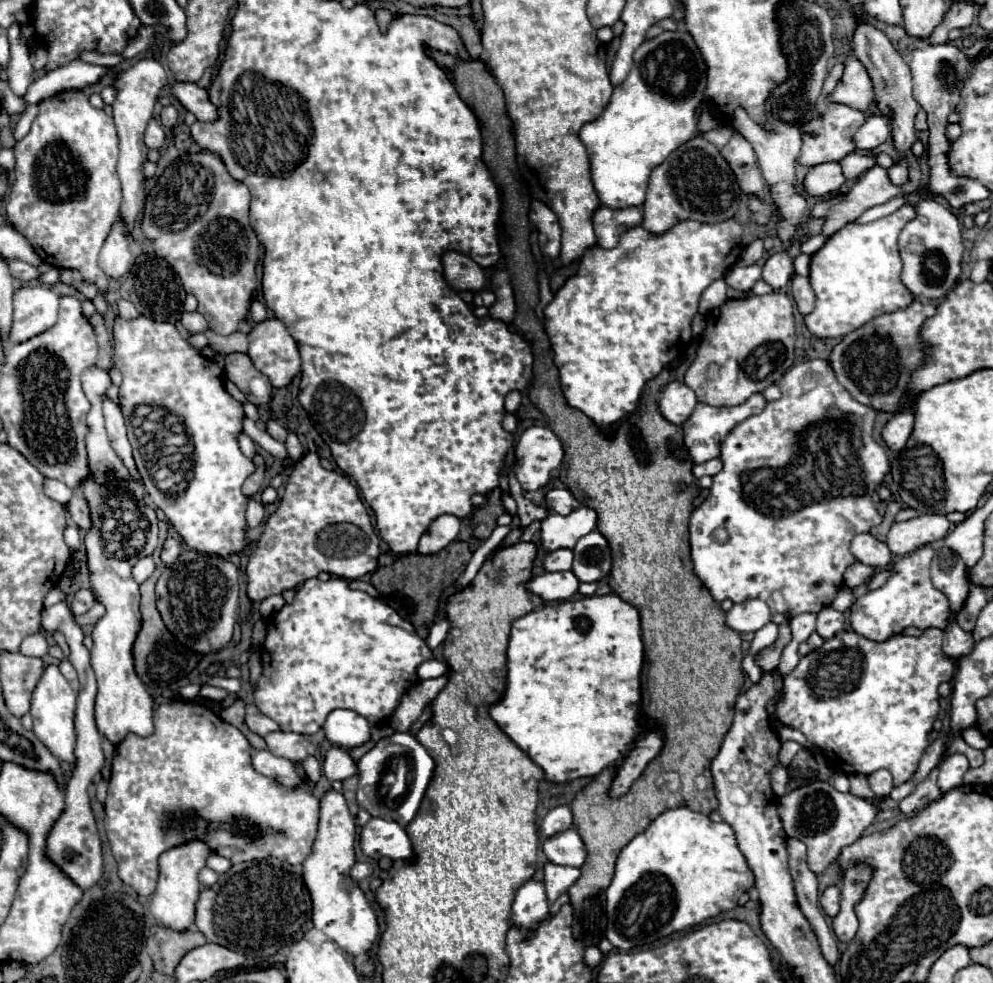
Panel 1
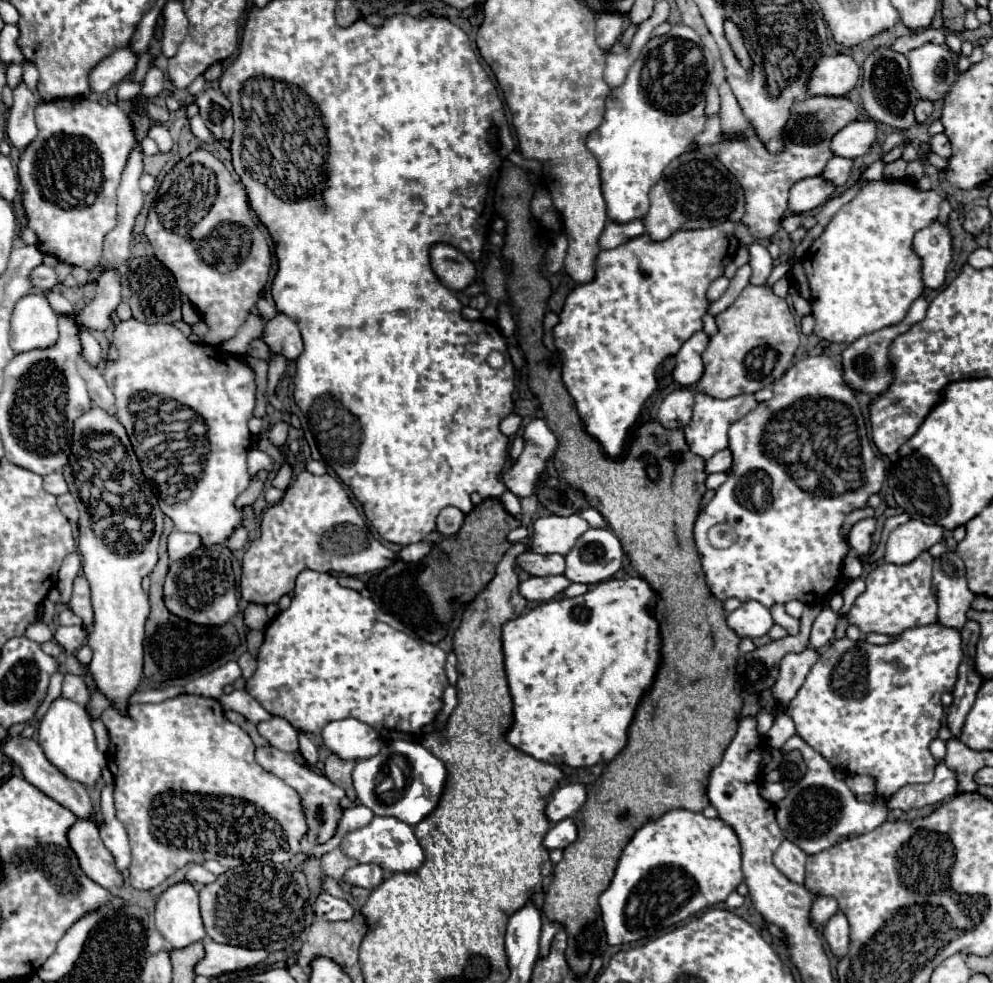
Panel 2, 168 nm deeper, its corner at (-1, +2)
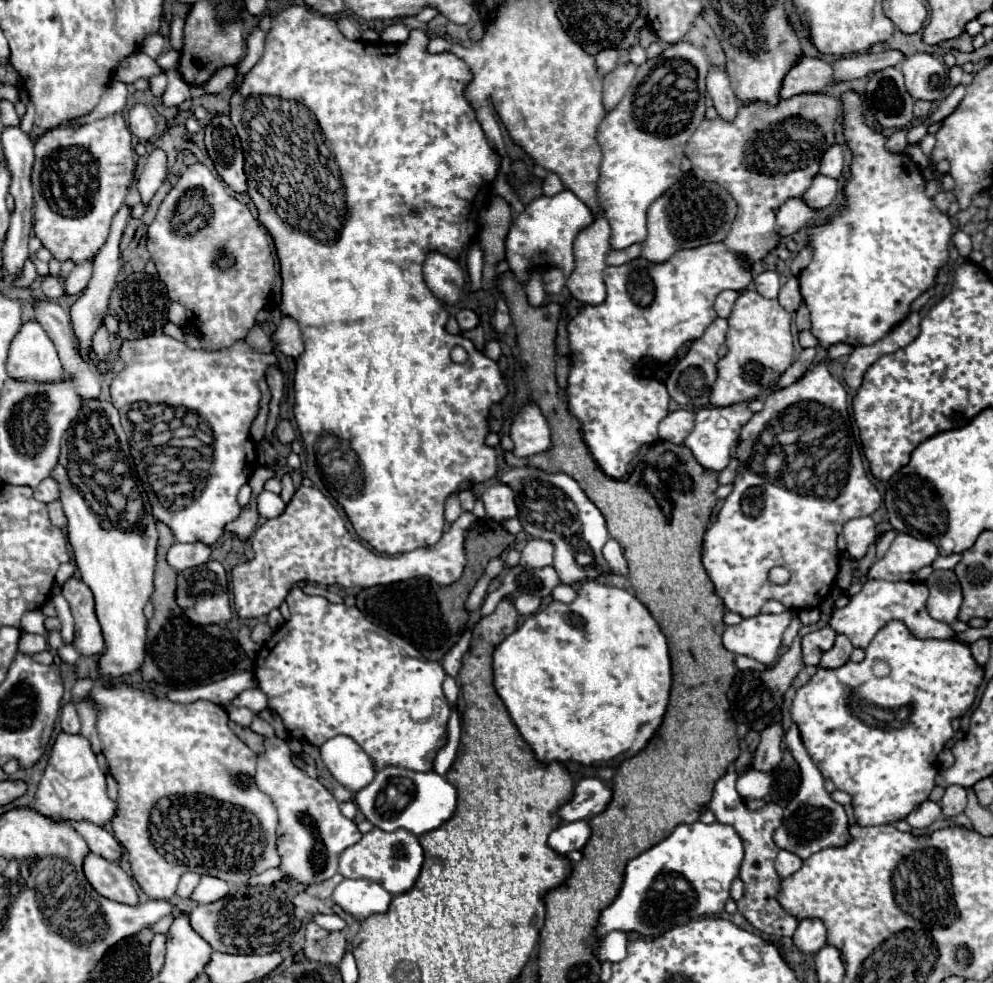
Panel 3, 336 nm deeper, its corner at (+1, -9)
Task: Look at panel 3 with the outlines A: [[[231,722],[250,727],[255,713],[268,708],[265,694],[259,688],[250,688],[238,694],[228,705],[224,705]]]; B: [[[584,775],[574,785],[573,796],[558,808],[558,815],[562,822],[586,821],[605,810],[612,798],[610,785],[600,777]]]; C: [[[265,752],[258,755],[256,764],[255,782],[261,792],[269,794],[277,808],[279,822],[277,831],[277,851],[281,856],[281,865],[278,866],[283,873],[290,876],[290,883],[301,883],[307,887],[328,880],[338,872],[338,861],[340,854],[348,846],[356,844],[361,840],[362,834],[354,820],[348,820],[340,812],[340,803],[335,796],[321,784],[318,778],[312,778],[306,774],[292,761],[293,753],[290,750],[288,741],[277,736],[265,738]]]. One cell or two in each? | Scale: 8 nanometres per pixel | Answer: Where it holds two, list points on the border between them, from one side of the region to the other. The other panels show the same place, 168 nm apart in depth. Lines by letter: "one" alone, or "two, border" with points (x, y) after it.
A: two, border (226, 709), (230, 705), (244, 706), (254, 714)
B: one
C: one

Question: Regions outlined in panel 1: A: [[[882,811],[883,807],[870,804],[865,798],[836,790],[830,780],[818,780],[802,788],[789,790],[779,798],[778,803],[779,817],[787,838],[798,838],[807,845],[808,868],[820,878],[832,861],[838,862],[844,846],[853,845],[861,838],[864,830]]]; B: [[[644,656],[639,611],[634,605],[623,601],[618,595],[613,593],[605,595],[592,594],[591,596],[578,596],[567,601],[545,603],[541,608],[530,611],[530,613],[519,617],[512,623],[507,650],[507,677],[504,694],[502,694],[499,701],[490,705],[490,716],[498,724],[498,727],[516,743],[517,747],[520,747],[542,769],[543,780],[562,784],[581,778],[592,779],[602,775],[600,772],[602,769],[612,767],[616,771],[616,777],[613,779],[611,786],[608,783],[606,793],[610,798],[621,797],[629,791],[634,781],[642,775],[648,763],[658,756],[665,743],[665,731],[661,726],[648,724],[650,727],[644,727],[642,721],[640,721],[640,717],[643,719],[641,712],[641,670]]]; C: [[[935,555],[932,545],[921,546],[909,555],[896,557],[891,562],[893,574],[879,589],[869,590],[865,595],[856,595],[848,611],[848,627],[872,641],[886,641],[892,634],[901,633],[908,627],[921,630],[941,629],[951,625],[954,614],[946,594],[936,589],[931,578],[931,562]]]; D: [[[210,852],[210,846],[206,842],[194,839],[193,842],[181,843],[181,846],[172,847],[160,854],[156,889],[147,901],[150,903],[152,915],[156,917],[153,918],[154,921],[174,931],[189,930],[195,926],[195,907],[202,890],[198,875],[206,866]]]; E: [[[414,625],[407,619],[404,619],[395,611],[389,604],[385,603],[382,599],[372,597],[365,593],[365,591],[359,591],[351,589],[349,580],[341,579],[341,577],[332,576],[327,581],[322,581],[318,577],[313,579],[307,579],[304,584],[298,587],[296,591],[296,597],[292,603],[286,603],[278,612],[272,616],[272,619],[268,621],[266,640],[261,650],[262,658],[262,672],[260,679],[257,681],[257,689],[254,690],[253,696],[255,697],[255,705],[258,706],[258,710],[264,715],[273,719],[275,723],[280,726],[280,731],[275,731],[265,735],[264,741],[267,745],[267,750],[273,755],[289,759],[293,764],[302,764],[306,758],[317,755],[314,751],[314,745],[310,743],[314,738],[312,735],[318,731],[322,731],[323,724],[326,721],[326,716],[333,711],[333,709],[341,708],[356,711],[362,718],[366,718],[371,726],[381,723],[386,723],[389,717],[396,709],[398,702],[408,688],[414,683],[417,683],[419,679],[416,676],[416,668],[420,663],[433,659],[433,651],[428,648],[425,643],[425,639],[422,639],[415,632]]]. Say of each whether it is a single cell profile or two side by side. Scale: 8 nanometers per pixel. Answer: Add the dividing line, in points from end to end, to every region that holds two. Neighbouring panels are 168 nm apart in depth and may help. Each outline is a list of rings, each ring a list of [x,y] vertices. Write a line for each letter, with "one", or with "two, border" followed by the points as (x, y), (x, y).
A: one
B: one
C: one
D: one
E: two, border (281, 730), (293, 731), (310, 737)

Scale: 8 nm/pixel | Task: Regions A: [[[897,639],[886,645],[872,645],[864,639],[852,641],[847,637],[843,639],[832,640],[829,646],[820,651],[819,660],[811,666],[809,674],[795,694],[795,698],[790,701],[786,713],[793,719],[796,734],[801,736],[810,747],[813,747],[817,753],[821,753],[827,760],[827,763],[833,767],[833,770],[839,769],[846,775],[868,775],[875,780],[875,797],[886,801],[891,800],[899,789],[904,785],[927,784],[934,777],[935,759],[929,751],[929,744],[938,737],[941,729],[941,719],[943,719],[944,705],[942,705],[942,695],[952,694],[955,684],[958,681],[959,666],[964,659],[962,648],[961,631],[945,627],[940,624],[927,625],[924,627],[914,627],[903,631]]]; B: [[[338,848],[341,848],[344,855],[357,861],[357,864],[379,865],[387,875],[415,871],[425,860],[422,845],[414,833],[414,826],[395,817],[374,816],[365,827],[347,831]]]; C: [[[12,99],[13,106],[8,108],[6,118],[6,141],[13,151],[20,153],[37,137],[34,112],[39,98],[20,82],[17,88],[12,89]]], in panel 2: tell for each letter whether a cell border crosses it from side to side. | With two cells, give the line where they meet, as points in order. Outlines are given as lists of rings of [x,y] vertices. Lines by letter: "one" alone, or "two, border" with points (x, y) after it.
A: one
B: one
C: one

